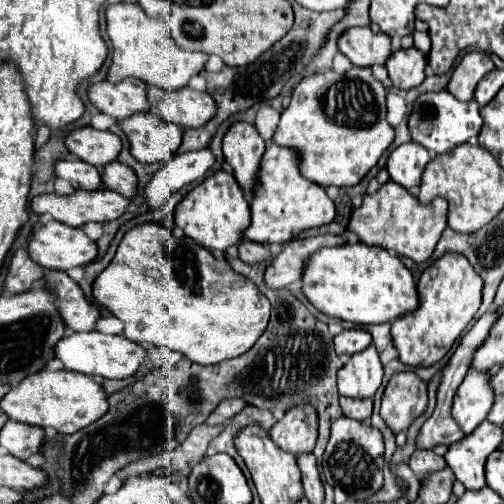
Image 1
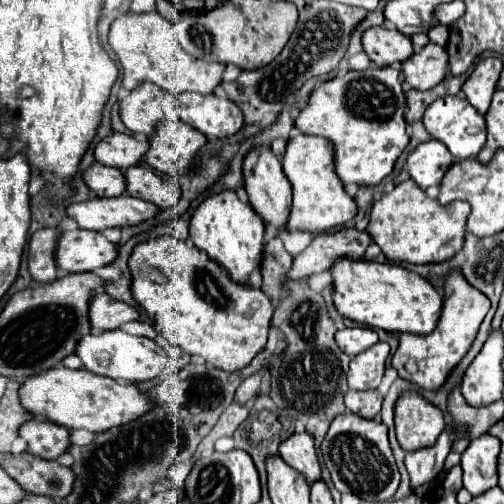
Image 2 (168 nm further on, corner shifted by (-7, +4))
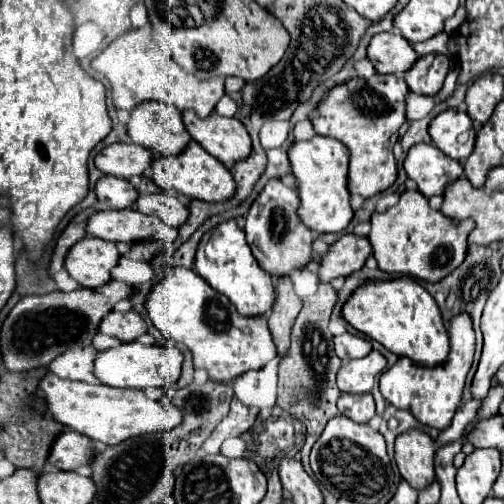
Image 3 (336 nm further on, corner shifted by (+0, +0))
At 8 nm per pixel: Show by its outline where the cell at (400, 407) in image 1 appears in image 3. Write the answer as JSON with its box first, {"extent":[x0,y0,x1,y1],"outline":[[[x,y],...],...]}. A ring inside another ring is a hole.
{"extent":[395,432,435,490],"outline":[[[405,432],[405,436],[399,436],[395,442],[395,460],[399,466],[399,472],[403,480],[415,490],[425,490],[435,480],[433,470],[433,452],[435,444],[433,440],[421,432]]]}

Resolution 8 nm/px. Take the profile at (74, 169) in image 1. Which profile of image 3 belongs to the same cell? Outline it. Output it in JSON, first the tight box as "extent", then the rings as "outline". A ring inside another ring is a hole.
{"extent":[95,176,139,210],"outline":[[[103,176],[97,186],[95,186],[97,198],[103,206],[111,210],[123,210],[131,208],[133,202],[139,198],[137,188],[125,180],[125,178],[115,178],[115,176]]]}

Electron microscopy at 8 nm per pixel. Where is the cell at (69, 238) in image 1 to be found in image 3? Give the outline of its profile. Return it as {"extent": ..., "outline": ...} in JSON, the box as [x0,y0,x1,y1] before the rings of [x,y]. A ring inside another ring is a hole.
{"extent":[65,238,119,288],"outline":[[[85,238],[69,250],[65,268],[83,288],[99,288],[111,280],[111,270],[119,260],[117,246],[99,238]]]}

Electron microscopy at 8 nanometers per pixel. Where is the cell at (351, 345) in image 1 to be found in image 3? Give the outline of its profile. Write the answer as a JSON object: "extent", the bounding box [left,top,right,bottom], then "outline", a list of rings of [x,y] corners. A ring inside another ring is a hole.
{"extent":[335,332,371,362],"outline":[[[347,332],[343,336],[335,336],[335,352],[343,362],[357,360],[371,352],[371,342],[363,336],[355,336]]]}

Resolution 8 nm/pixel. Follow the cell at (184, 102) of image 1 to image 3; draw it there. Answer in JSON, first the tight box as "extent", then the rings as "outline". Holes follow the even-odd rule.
{"extent":[183,112,251,168],"outline":[[[183,112],[183,120],[191,138],[225,166],[231,168],[235,162],[251,156],[251,138],[239,120],[223,118],[215,112],[205,120],[195,112]]]}

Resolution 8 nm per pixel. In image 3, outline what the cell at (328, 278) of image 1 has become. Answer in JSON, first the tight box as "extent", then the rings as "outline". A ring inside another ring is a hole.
{"extent":[343,278,449,366],"outline":[[[413,278],[369,282],[353,292],[343,306],[343,318],[361,334],[377,340],[401,358],[413,358],[417,366],[439,366],[449,356],[449,334],[435,300]]]}

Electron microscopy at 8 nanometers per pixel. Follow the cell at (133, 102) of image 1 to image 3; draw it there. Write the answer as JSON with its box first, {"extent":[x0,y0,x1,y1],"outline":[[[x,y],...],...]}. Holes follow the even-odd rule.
{"extent":[127,102,191,158],"outline":[[[145,102],[145,104],[139,104],[137,108],[133,108],[127,130],[129,130],[129,138],[133,144],[145,146],[149,150],[157,150],[155,152],[157,156],[167,156],[167,158],[179,156],[191,140],[189,132],[185,130],[185,124],[181,120],[181,112],[175,114],[175,110],[171,106],[161,104],[161,102]]]}

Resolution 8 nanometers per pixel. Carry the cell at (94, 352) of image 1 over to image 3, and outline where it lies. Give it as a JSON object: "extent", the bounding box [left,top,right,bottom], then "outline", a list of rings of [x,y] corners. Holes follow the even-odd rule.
{"extent":[95,342,183,388],"outline":[[[141,342],[121,344],[99,352],[95,358],[95,376],[113,388],[149,388],[149,386],[175,386],[181,376],[183,352],[173,346],[143,346]]]}

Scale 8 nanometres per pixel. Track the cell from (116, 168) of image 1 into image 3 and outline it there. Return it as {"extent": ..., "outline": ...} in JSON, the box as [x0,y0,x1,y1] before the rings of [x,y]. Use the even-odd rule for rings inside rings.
{"extent":[135,192,189,228],"outline":[[[171,192],[139,196],[135,208],[139,212],[143,212],[143,214],[149,214],[149,216],[157,214],[169,228],[179,228],[189,218],[187,204],[181,198],[177,198],[175,194],[171,194]]]}

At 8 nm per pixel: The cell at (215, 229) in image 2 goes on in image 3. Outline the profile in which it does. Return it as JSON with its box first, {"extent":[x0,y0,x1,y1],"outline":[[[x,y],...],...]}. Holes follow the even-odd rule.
{"extent":[195,220,277,316],"outline":[[[235,220],[219,224],[201,238],[195,256],[195,270],[213,290],[227,296],[241,316],[267,316],[275,304],[277,294],[271,276],[261,272],[261,266],[253,260],[251,248],[245,242],[245,232],[235,224]]]}

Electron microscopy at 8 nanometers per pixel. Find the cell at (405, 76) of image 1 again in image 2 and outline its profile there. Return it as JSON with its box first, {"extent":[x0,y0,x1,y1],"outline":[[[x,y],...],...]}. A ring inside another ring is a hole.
{"extent":[402,42,446,90],"outline":[[[428,42],[420,52],[402,62],[402,74],[414,90],[430,90],[446,76],[446,64],[446,48]]]}

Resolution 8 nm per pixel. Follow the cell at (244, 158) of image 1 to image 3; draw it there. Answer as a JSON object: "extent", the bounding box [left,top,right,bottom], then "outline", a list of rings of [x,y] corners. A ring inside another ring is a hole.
{"extent":[245,180,317,276],"outline":[[[269,180],[247,214],[245,224],[247,244],[251,246],[251,252],[259,262],[259,266],[271,276],[289,276],[293,270],[301,270],[307,268],[311,262],[317,262],[317,254],[313,254],[311,248],[315,240],[313,230],[301,224],[297,208],[299,208],[297,192],[287,188],[281,180]]]}

